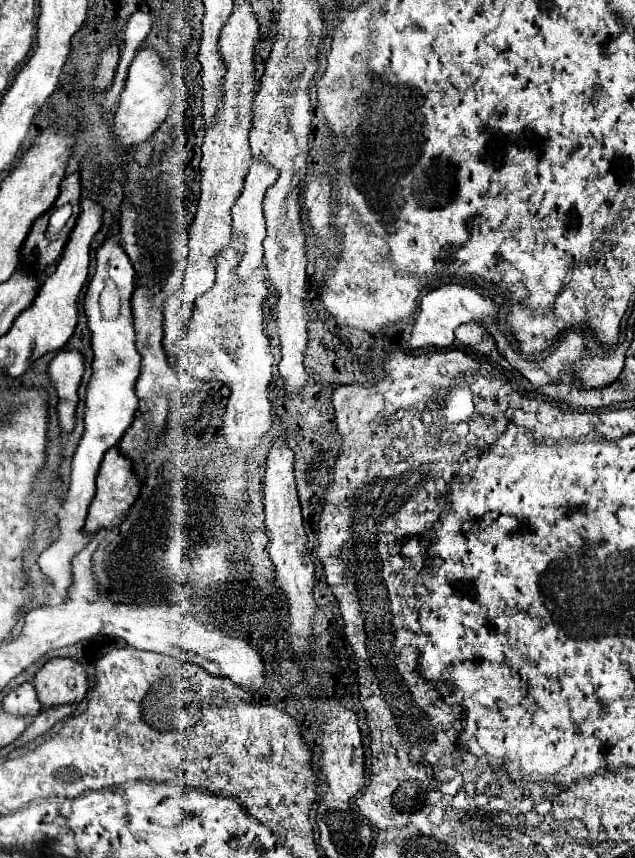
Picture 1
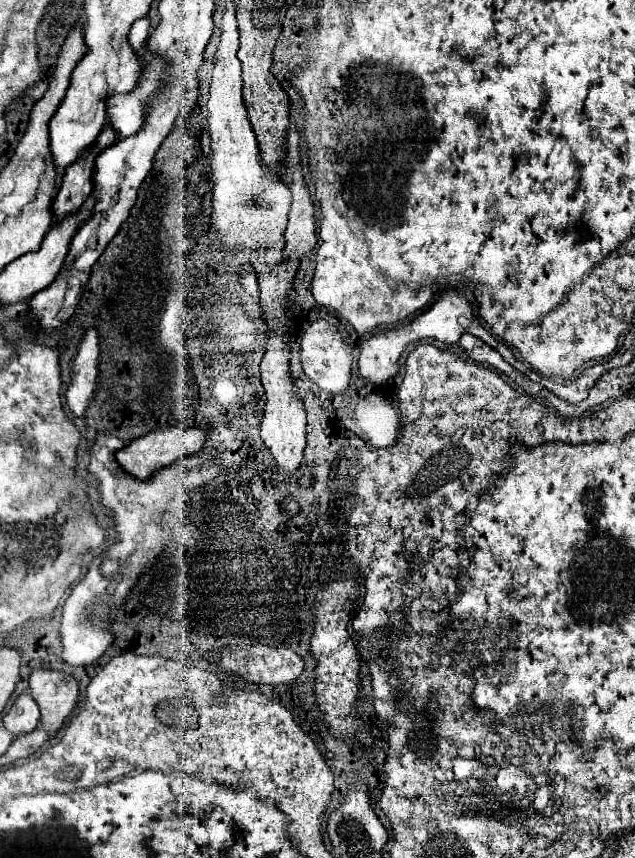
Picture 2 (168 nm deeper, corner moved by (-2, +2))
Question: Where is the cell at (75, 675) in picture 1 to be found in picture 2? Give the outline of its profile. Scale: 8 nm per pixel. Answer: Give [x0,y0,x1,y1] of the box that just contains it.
[30,670,78,736]

